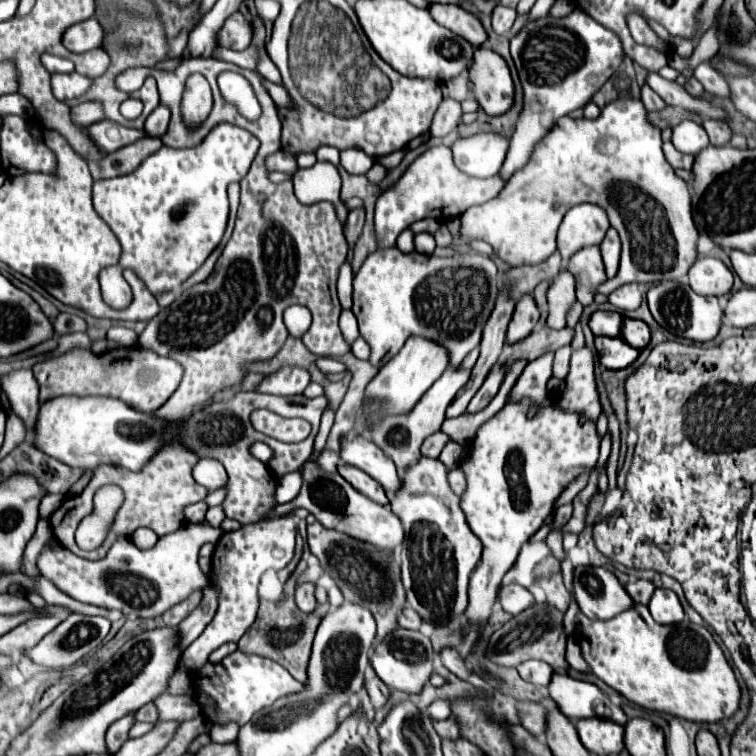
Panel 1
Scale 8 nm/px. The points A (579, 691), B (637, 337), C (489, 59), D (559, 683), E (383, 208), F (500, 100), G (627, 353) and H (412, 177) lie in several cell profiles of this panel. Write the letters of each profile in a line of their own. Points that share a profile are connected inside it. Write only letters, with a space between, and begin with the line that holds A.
A D
B
C F
E H
G

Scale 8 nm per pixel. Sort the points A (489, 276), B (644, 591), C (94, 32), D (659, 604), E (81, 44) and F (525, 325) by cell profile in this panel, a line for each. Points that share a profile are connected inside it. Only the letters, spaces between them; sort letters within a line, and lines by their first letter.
A
B
C E
D
F

